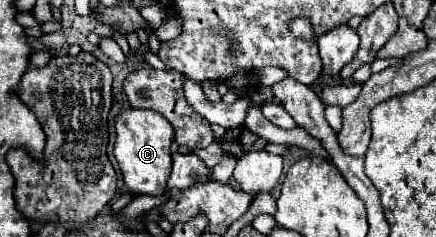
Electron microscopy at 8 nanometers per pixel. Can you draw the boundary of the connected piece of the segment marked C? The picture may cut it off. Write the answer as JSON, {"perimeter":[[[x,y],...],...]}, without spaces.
{"perimeter":[[[130,108],[116,116],[114,158],[118,160],[124,184],[132,194],[158,196],[164,190],[166,178],[172,170],[172,158],[170,158],[172,140],[174,140],[174,130],[170,122],[162,114],[156,114],[154,110]]]}

